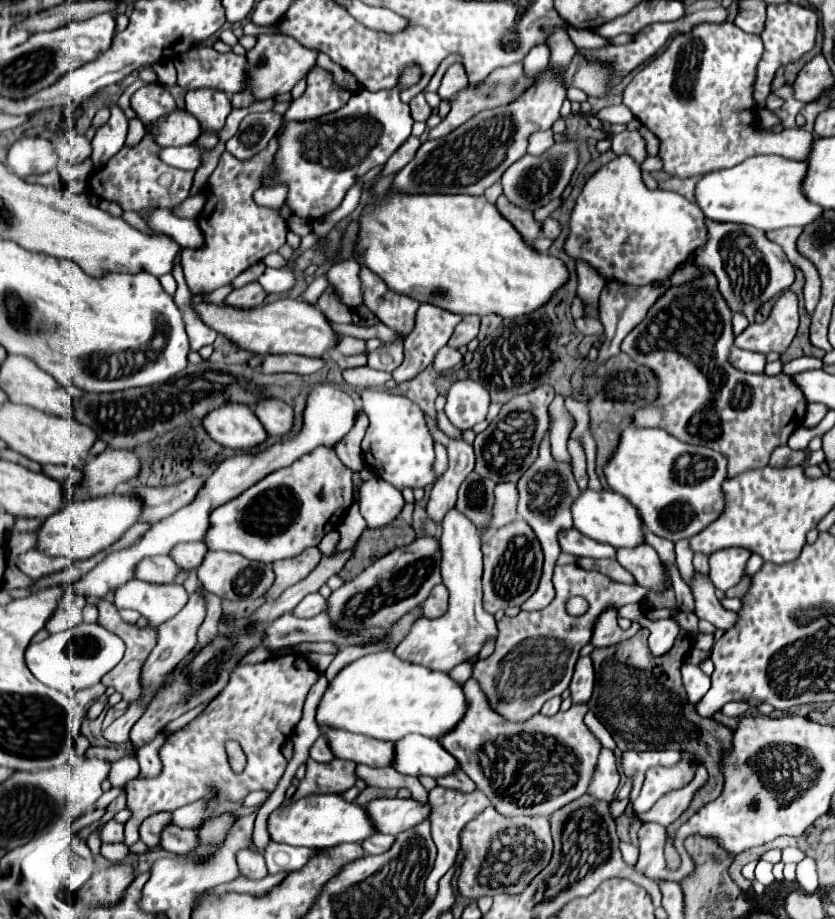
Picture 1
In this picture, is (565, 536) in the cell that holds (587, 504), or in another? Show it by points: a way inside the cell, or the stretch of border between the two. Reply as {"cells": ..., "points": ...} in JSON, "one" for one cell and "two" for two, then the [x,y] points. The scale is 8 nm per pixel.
{"cells":"two","points":[[574,528],[596,541],[614,546],[617,550]]}

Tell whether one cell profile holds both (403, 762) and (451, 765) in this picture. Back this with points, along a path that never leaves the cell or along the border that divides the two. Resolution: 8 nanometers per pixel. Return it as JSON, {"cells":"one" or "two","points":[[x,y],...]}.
{"cells":"one","points":[[427,757]]}

